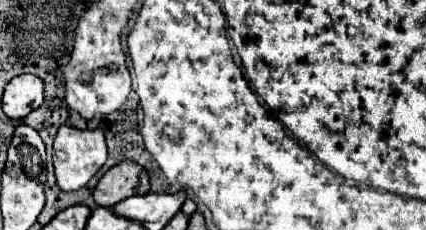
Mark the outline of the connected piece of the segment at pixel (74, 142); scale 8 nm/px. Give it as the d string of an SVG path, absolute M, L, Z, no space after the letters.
M60 127L58 135L54 139L54 151L64 151L66 159L60 161L54 155L54 169L56 169L56 183L62 191L78 191L82 189L96 173L98 169L104 165L108 151L106 151L106 141L104 141L104 133L102 129L76 129L76 127Z

